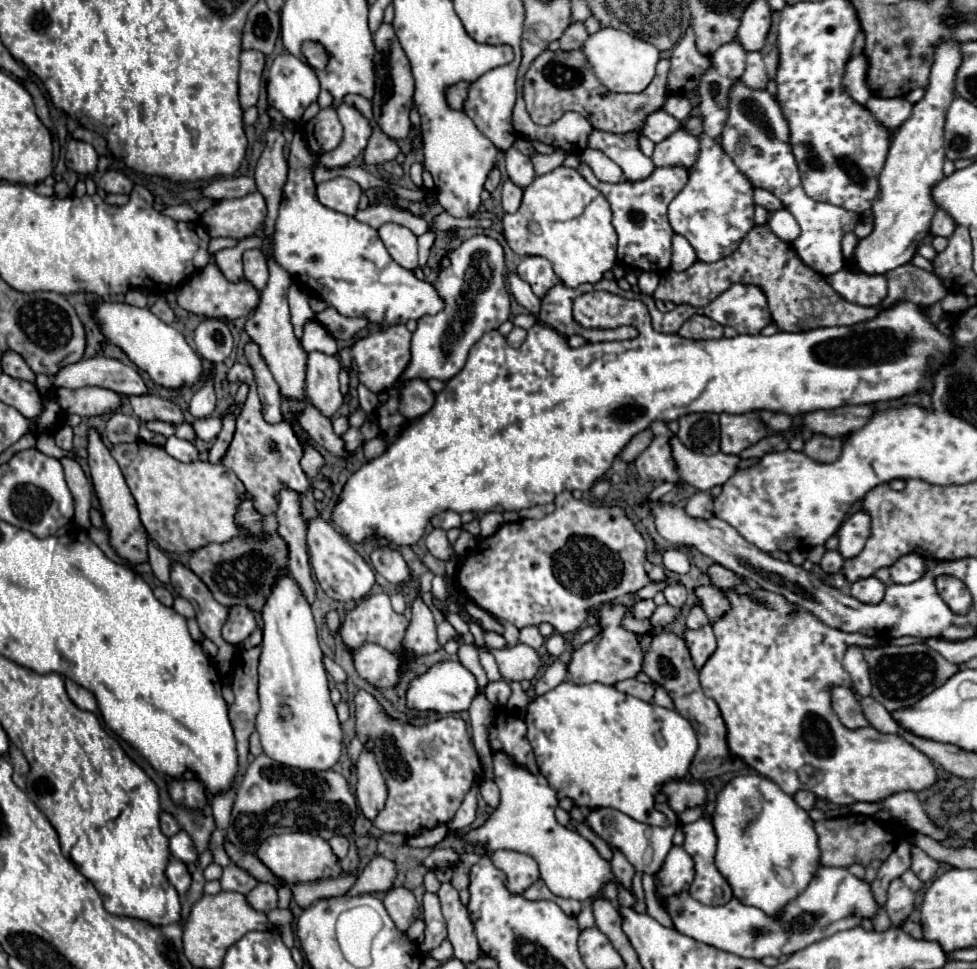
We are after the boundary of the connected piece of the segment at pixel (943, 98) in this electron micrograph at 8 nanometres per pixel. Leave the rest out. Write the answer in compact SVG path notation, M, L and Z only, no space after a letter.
M942 40L934 52L934 64L924 98L914 104L910 118L892 136L886 166L880 174L880 192L872 206L874 230L856 246L856 268L862 272L886 274L888 270L910 262L918 244L930 232L930 222L938 208L932 198L932 188L944 178L944 122L946 110L956 98L954 82L960 64L960 42Z

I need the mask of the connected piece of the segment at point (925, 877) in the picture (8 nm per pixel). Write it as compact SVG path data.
M912 846L912 872L922 880L928 882L932 880L932 876L938 870L938 862L932 860L924 850L920 850L918 846Z

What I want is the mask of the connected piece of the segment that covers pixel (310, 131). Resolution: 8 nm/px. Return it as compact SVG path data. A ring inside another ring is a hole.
M332 106L322 108L318 112L318 116L314 116L304 126L304 138L310 146L310 150L316 154L324 154L324 152L334 150L342 140L342 124L336 116L336 110Z

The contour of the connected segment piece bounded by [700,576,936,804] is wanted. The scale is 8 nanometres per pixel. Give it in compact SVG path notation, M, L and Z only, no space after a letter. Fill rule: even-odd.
M740 576L740 580L748 584L750 594L722 590L730 600L730 610L712 622L718 648L700 670L704 694L716 700L728 726L728 746L732 756L742 758L752 770L770 778L788 794L810 790L818 798L826 798L836 804L878 802L896 792L920 792L930 788L936 782L936 766L926 754L916 750L898 734L882 734L878 730L866 732L864 728L848 730L840 724L830 706L830 690L834 686L852 688L852 680L842 668L844 650L852 644L878 646L880 640L830 628L810 612L804 612L800 606L784 600L784 596L760 588L754 580L744 576Z

